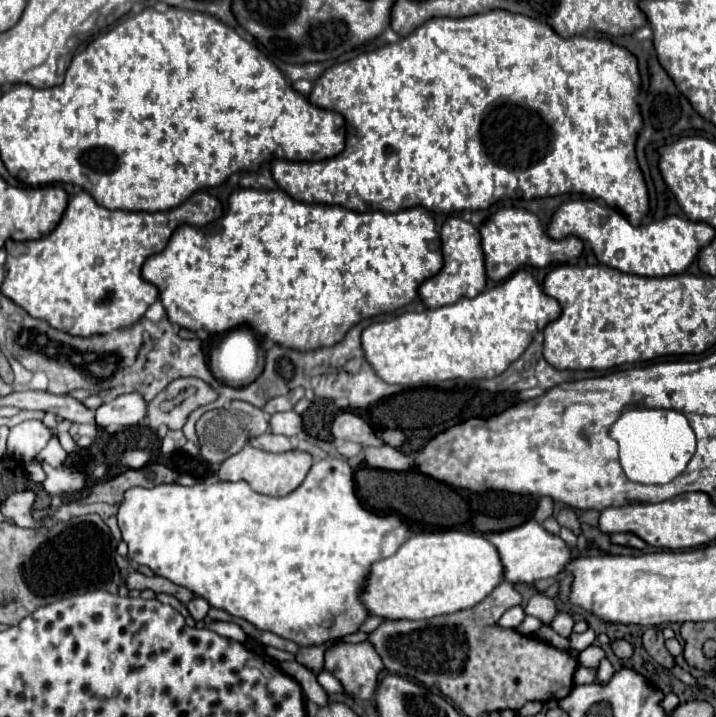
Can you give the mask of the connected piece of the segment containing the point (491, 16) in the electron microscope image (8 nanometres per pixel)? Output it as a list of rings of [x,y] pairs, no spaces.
[[[503,9],[461,19],[435,17],[417,27],[403,41],[385,45],[381,49],[363,53],[345,63],[333,65],[315,81],[315,87],[311,91],[313,105],[339,111],[347,121],[347,147],[341,155],[315,163],[295,163],[277,159],[271,163],[271,171],[279,187],[285,193],[289,193],[295,201],[341,205],[351,211],[395,213],[421,205],[433,213],[451,215],[459,211],[489,209],[493,203],[505,199],[539,199],[563,193],[581,193],[591,199],[603,199],[609,207],[617,207],[617,211],[621,211],[633,225],[637,225],[649,211],[649,193],[635,155],[635,143],[639,131],[643,129],[643,119],[637,103],[639,89],[641,89],[641,75],[637,67],[637,57],[629,53],[625,47],[611,43],[609,39],[587,39],[583,35],[563,39],[547,23],[541,23],[525,15],[509,13]]]

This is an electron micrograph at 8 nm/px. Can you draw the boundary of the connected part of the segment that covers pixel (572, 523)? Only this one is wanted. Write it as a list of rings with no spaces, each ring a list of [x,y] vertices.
[[[563,509],[563,511],[557,515],[557,521],[559,521],[559,525],[561,525],[561,527],[571,529],[575,535],[579,535],[579,533],[581,533],[581,523],[577,521],[577,517],[575,517],[575,511],[573,511],[573,509]]]

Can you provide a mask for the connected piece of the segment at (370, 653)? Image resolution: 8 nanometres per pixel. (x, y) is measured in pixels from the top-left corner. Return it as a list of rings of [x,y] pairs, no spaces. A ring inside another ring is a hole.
[[[367,641],[357,645],[335,643],[325,651],[325,669],[341,681],[347,695],[355,699],[371,699],[383,663]]]

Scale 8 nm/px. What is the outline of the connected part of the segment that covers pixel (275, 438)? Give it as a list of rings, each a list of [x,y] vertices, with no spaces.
[[[263,433],[255,439],[249,441],[249,445],[263,449],[263,451],[271,451],[271,453],[283,453],[283,451],[293,451],[293,443],[289,437],[285,435],[275,435],[275,433]]]

